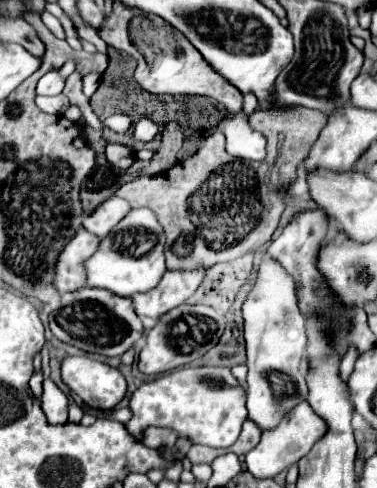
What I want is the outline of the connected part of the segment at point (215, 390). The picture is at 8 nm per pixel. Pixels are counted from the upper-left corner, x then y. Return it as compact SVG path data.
M180 367L160 375L132 395L130 409L134 417L126 423L126 429L136 439L140 439L144 427L158 425L172 427L178 435L188 435L192 443L210 447L230 447L240 435L248 413L244 389L226 367Z

